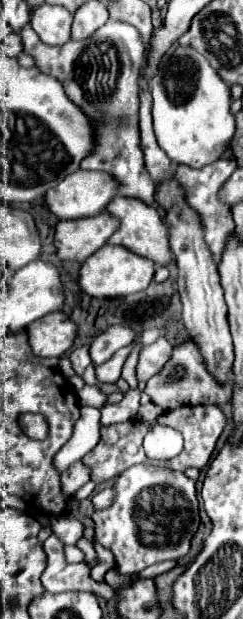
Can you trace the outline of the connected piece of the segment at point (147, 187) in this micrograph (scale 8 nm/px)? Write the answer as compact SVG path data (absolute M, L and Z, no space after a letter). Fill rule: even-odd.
M109 20L89 40L65 42L61 46L43 44L33 28L21 32L23 50L35 58L35 66L43 74L57 78L69 100L85 112L93 132L93 148L89 156L81 160L83 170L103 170L115 176L119 182L119 194L141 198L147 204L155 204L155 184L145 168L139 138L139 86L137 78L143 62L143 44L137 36L137 28L127 22Z

